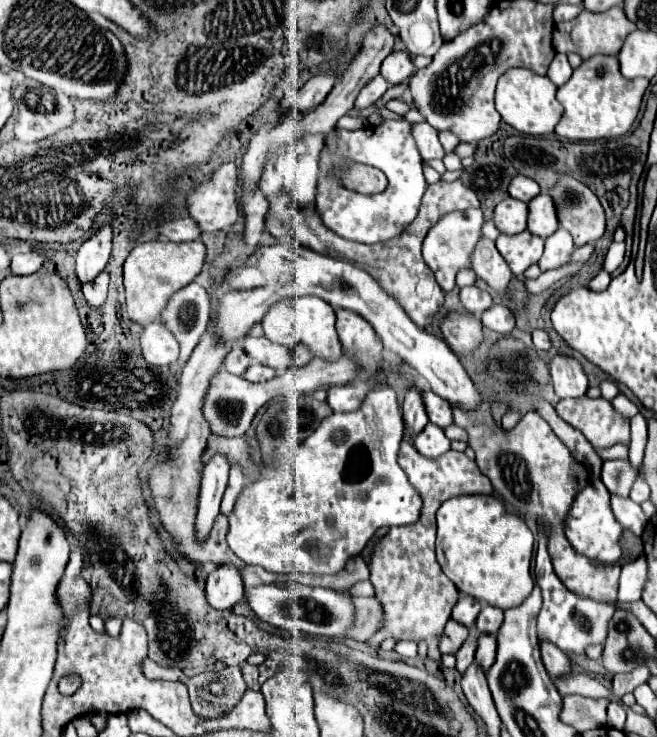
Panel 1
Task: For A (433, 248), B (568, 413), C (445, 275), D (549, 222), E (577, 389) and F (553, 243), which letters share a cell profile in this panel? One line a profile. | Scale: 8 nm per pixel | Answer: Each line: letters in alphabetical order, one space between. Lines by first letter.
A C
B
D
E
F

